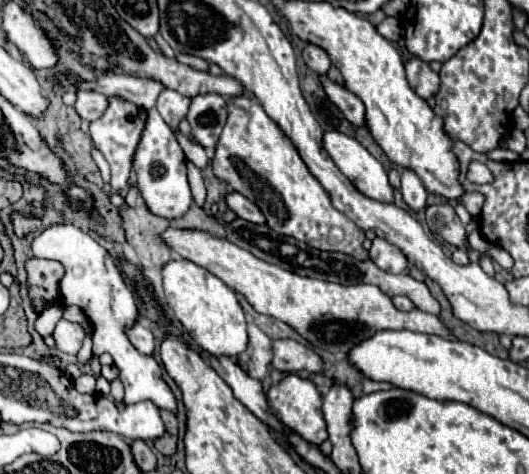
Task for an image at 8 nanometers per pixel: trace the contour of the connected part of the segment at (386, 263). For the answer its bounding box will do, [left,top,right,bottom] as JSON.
[370,238,408,274]

